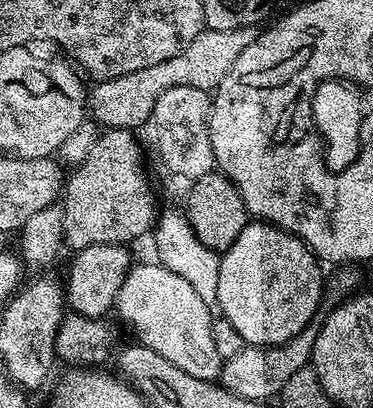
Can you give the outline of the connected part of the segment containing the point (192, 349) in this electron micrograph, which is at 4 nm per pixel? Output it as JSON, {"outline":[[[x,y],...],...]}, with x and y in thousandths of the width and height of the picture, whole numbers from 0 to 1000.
{"outline":[[[424,645],[357,650],[311,723],[306,760],[359,811],[373,841],[434,868],[445,887],[466,887],[477,907],[520,917],[534,931],[576,934],[587,924],[595,885],[574,850],[566,748],[534,718],[534,703],[485,681]]]}

